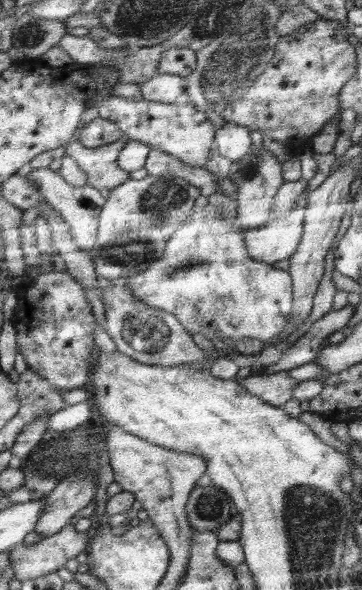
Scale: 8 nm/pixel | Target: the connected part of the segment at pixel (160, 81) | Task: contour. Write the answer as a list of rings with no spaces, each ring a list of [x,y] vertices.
[[[156,73],[141,84],[141,99],[164,103],[179,101],[185,93],[184,82],[185,78],[179,75]]]

